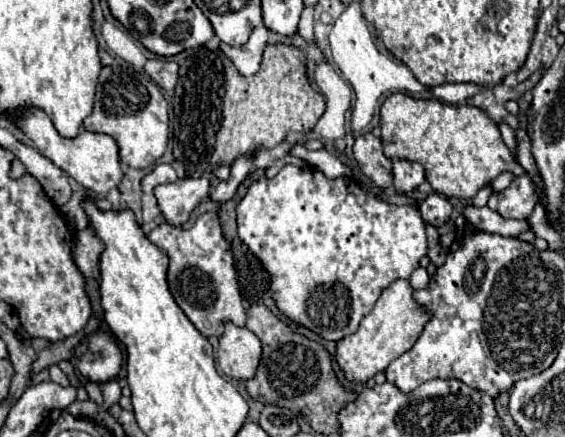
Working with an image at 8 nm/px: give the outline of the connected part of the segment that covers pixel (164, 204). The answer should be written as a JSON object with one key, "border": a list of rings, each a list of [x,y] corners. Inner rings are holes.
{"border":[[[181,178],[175,184],[161,184],[155,188],[159,208],[169,224],[181,226],[187,222],[193,208],[209,196],[207,178]]]}

